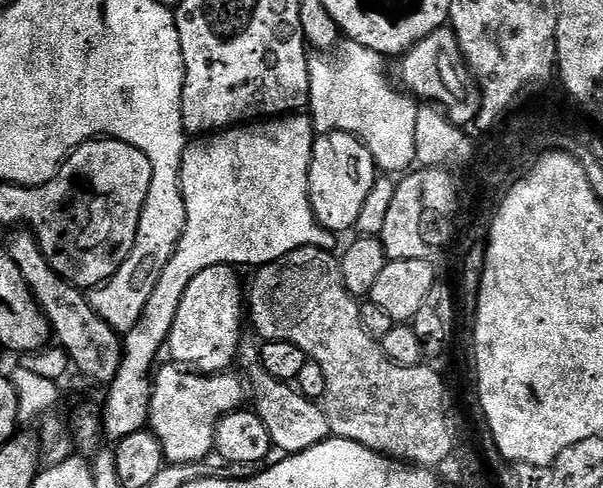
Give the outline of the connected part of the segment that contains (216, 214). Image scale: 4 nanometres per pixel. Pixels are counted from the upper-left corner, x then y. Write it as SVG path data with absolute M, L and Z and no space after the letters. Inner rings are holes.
M295 112L223 129L206 137L199 137L195 139L198 141L191 141L185 147L183 164L180 167L180 189L183 192L183 201L186 202L186 226L170 262L166 262L166 270L162 270L158 278L158 286L154 286L150 299L146 301L146 310L142 310L138 326L123 333L124 357L118 374L107 385L108 397L104 400L104 412L102 411L102 432L107 439L109 436L109 441L126 438L126 434L134 434L147 425L154 369L157 367L156 355L165 351L168 335L174 324L174 314L182 302L186 286L202 270L219 264L249 264L249 269L255 270L296 249L316 248L331 253L339 249L337 233L318 223L309 200L309 166L315 137L316 131L310 116L304 112Z

